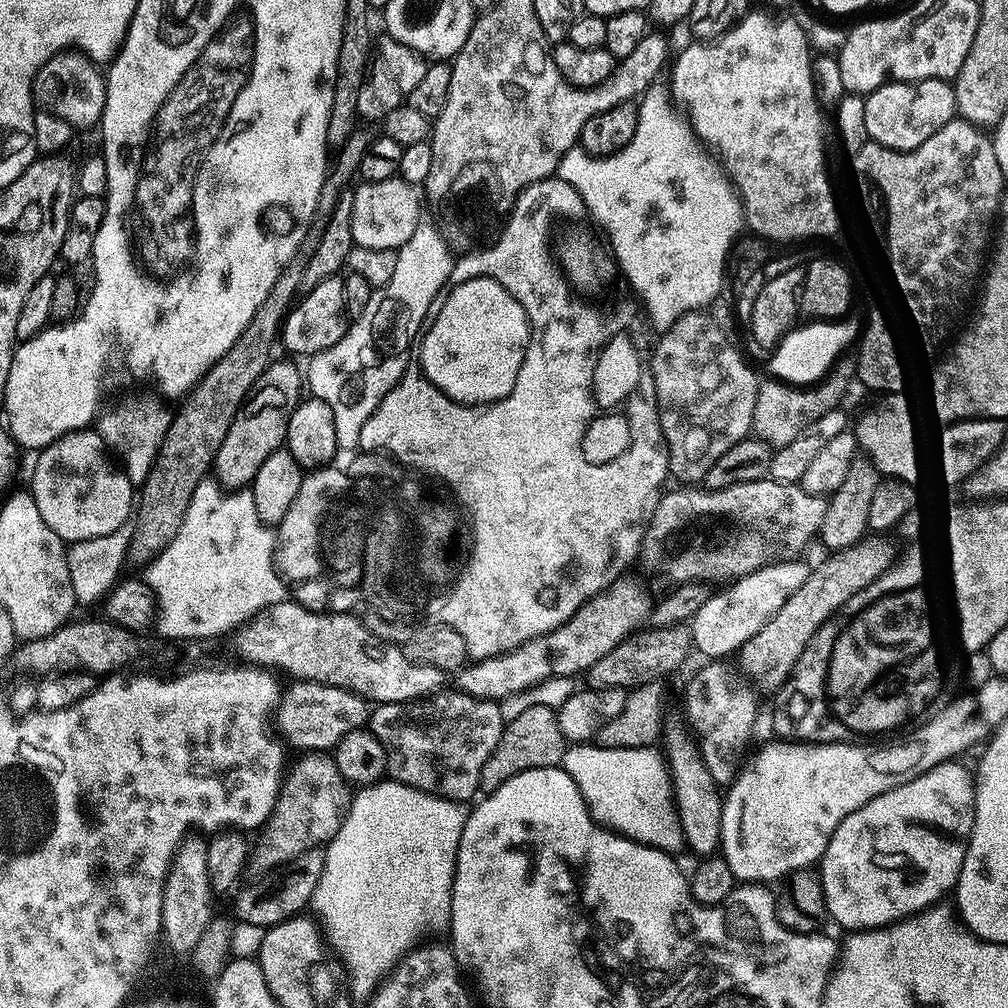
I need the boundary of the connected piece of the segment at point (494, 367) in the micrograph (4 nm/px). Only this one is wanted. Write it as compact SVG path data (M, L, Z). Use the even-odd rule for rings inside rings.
M479 276L466 282L455 283L443 297L441 304L437 307L431 322L423 333L420 346L420 361L418 361L421 372L440 392L446 394L451 400L465 407L471 407L478 400L478 384L480 378L476 376L476 362L482 362L482 376L490 376L488 384L492 390L492 399L500 401L508 396L513 389L518 370L521 368L522 358L528 346L530 321L525 314L521 304L510 296L507 288L487 276Z

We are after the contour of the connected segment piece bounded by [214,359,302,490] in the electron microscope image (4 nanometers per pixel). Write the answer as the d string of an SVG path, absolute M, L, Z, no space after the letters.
M291 359L278 360L269 363L268 369L260 375L258 382L254 382L248 399L234 414L226 436L222 438L222 446L218 446L214 461L214 479L225 490L247 489L262 467L262 462L266 462L270 454L285 447L290 414L294 414L296 405L302 399L302 372L291 364Z

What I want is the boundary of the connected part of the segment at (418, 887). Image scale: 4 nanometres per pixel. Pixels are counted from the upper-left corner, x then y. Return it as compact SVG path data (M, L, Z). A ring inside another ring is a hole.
M391 778L361 787L353 795L338 834L326 845L322 878L314 890L310 908L316 911L314 916L326 937L327 947L340 955L339 963L357 1001L367 1001L427 932L440 932L443 928L445 931L449 927L458 842L467 817L463 803L432 796Z

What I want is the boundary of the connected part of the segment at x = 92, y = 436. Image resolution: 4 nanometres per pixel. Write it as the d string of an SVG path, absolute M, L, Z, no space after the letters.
M76 429L39 451L30 491L46 524L65 543L102 537L131 517L136 492L123 469L110 462L104 439L95 429Z

